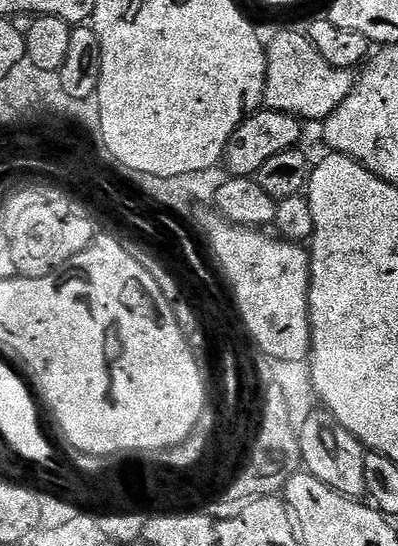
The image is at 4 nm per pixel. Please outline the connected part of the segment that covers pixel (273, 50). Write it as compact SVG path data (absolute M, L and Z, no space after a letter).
M280 31L266 43L266 85L264 86L263 106L270 111L286 113L295 119L323 121L330 118L346 101L350 89L354 89L357 72L338 69L314 49L307 34L300 31Z

